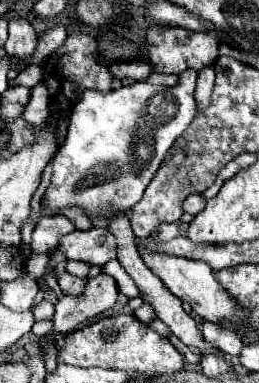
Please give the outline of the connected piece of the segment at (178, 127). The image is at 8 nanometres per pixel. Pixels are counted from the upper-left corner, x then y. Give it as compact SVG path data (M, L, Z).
M187 69L179 76L177 86L151 86L147 82L135 82L131 86L123 86L111 92L97 92L97 90L83 90L81 100L75 102L71 110L71 122L67 132L67 142L61 146L53 158L53 178L49 188L45 190L47 208L43 208L41 216L57 214L63 206L79 206L85 212L113 216L115 212L127 212L133 204L143 198L143 192L155 172L159 170L167 150L173 142L189 128L191 120L195 118L195 80L197 72Z

